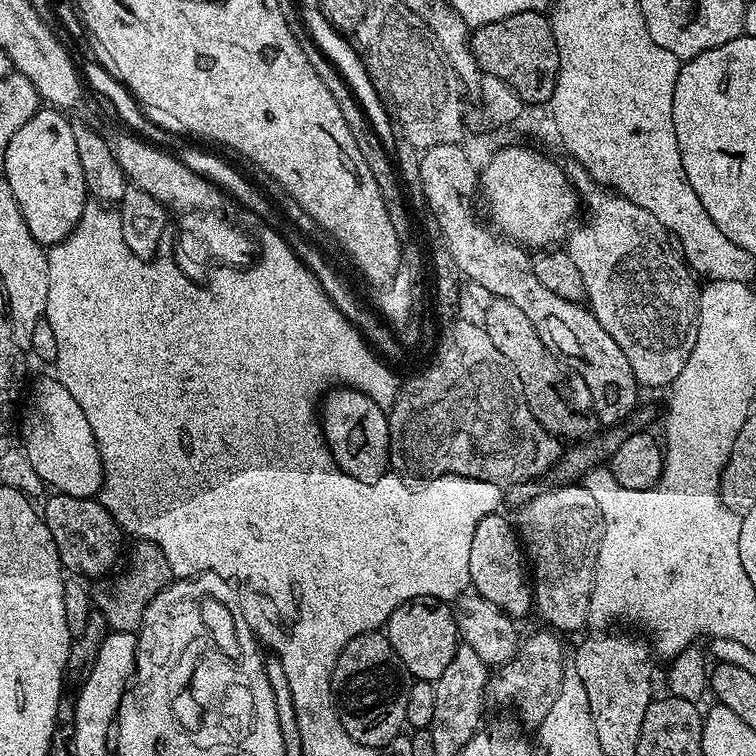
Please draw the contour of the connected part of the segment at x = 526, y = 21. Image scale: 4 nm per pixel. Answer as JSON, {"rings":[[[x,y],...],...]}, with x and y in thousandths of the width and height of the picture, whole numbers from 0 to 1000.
{"rings":[[[720,16],[675,19],[659,29],[640,32],[623,44],[622,62],[636,97],[653,103],[664,103],[664,108],[669,108],[688,126],[688,131],[693,134],[694,139],[724,139],[729,134],[738,103],[738,61],[733,56],[730,28]]]}

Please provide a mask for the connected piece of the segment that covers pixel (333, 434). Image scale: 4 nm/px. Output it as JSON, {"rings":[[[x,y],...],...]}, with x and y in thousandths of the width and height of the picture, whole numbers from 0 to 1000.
{"rings":[[[446,511],[426,529],[426,570],[429,582],[444,608],[444,615],[471,635],[493,640],[501,630],[515,623],[513,611],[513,552],[509,541],[501,540],[489,525],[471,513]]]}

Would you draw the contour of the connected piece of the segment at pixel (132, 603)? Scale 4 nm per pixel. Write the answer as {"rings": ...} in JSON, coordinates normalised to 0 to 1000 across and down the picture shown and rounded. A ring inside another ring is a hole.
{"rings":[[[181,713],[169,730],[169,742],[155,762],[144,761],[134,766],[132,772],[120,779],[122,798],[126,808],[143,820],[144,832],[149,836],[180,836],[190,824],[190,808],[216,778],[222,776],[229,766],[228,750],[220,743],[214,728],[196,714]]]}

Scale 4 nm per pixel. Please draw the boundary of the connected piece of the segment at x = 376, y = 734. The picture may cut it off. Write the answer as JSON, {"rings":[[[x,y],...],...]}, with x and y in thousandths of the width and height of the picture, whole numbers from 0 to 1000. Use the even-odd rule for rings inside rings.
{"rings":[[[507,835],[480,836],[450,861],[439,888],[439,923],[450,946],[458,971],[479,987],[508,989],[522,974],[536,967],[537,934],[542,896],[534,877],[516,854]]]}

